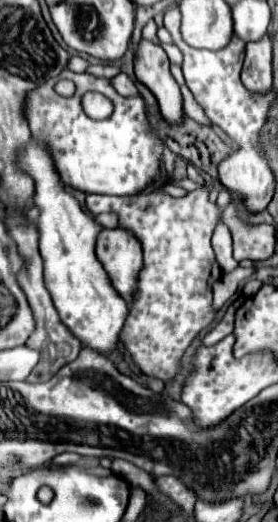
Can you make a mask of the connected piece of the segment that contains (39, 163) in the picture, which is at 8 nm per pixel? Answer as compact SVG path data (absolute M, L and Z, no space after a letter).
M35 138L21 152L21 168L35 178L33 202L41 210L37 226L41 232L39 250L45 262L45 284L61 322L83 346L101 354L115 350L129 310L95 256L95 240L103 226L95 218L87 218L79 202L63 190L49 152Z

